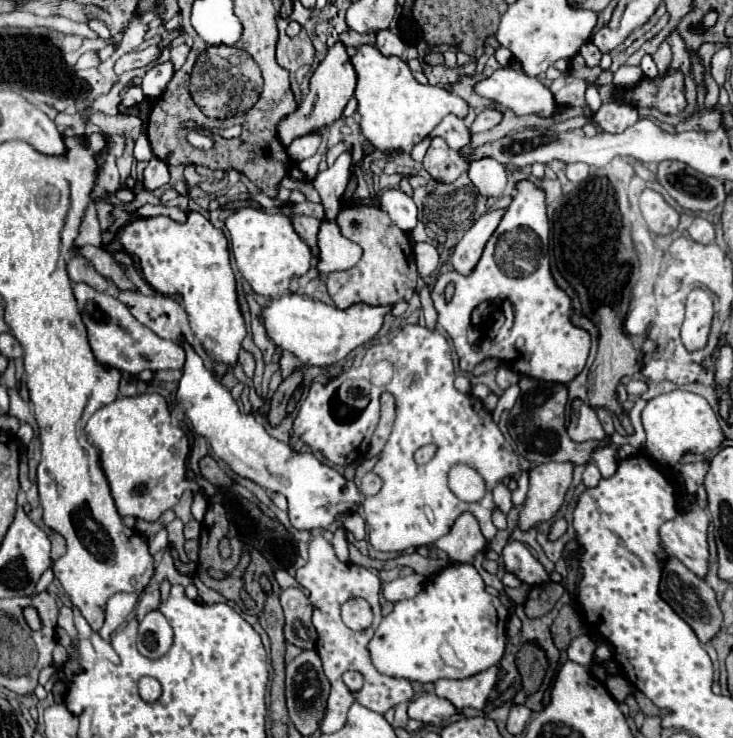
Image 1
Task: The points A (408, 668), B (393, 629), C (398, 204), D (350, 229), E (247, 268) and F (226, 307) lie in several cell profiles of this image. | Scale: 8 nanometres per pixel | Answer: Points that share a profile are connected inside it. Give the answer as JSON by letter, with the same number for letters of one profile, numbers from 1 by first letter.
{"A":1,"B":1,"C":2,"D":3,"E":4,"F":5}

